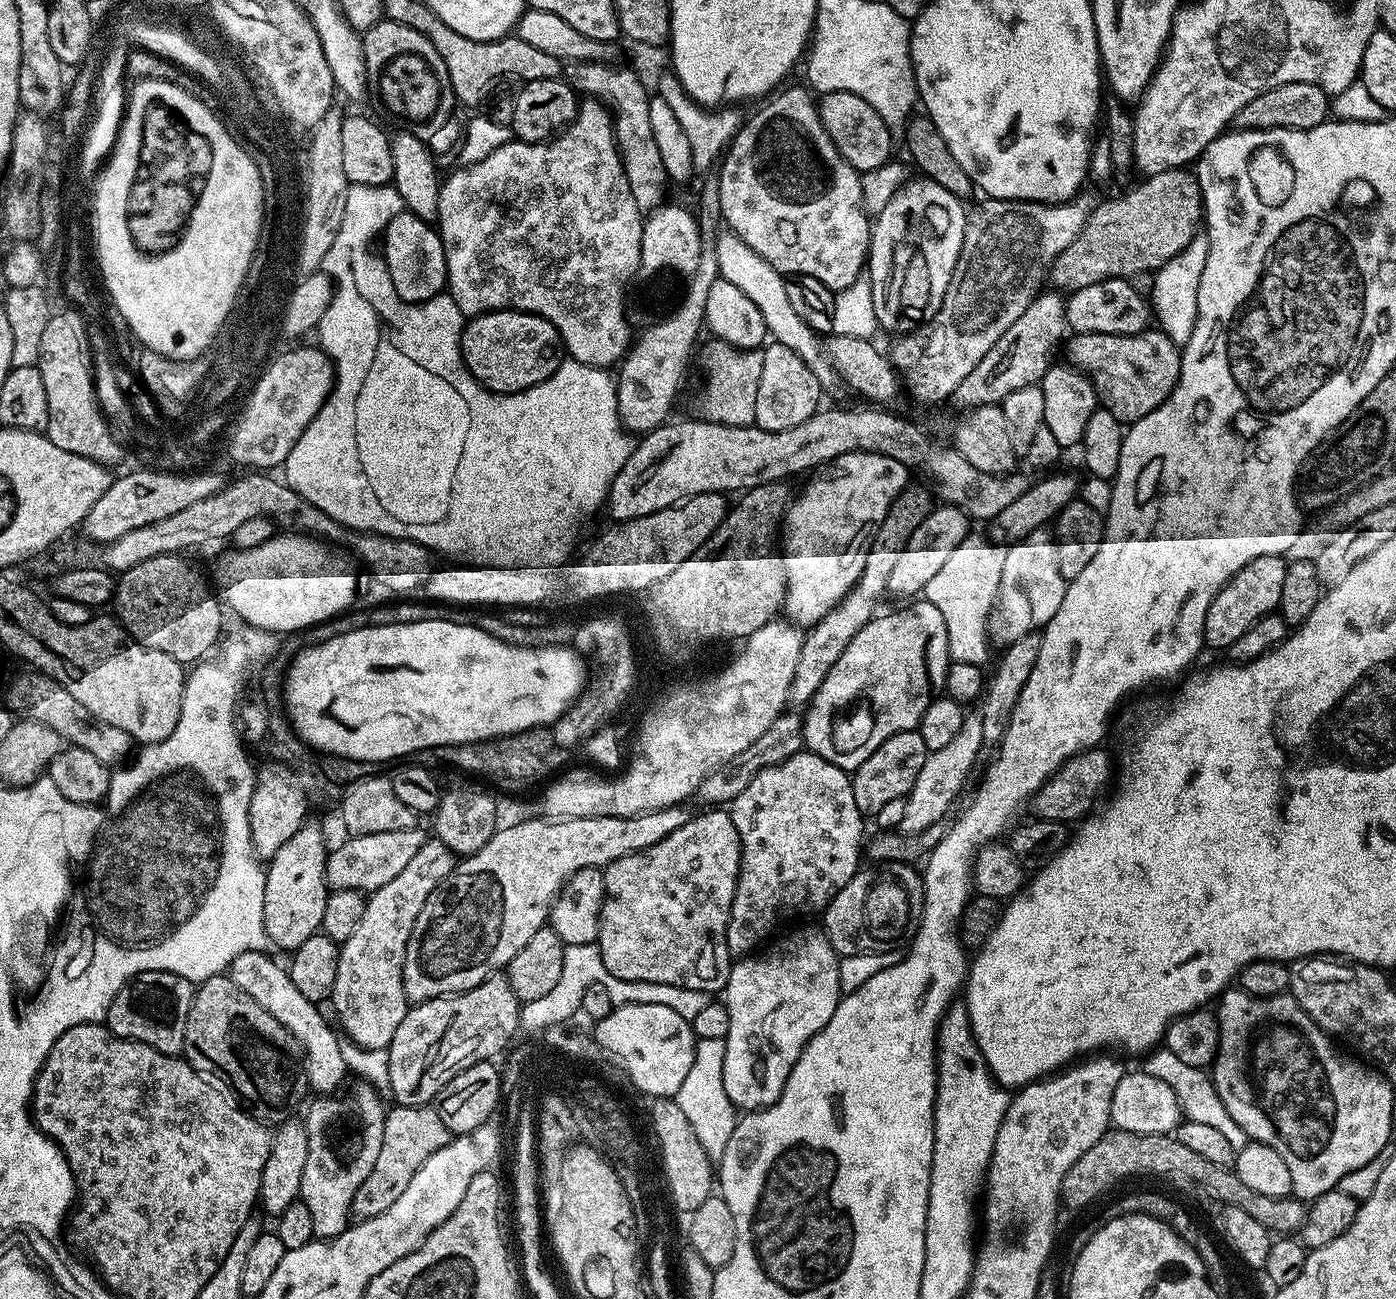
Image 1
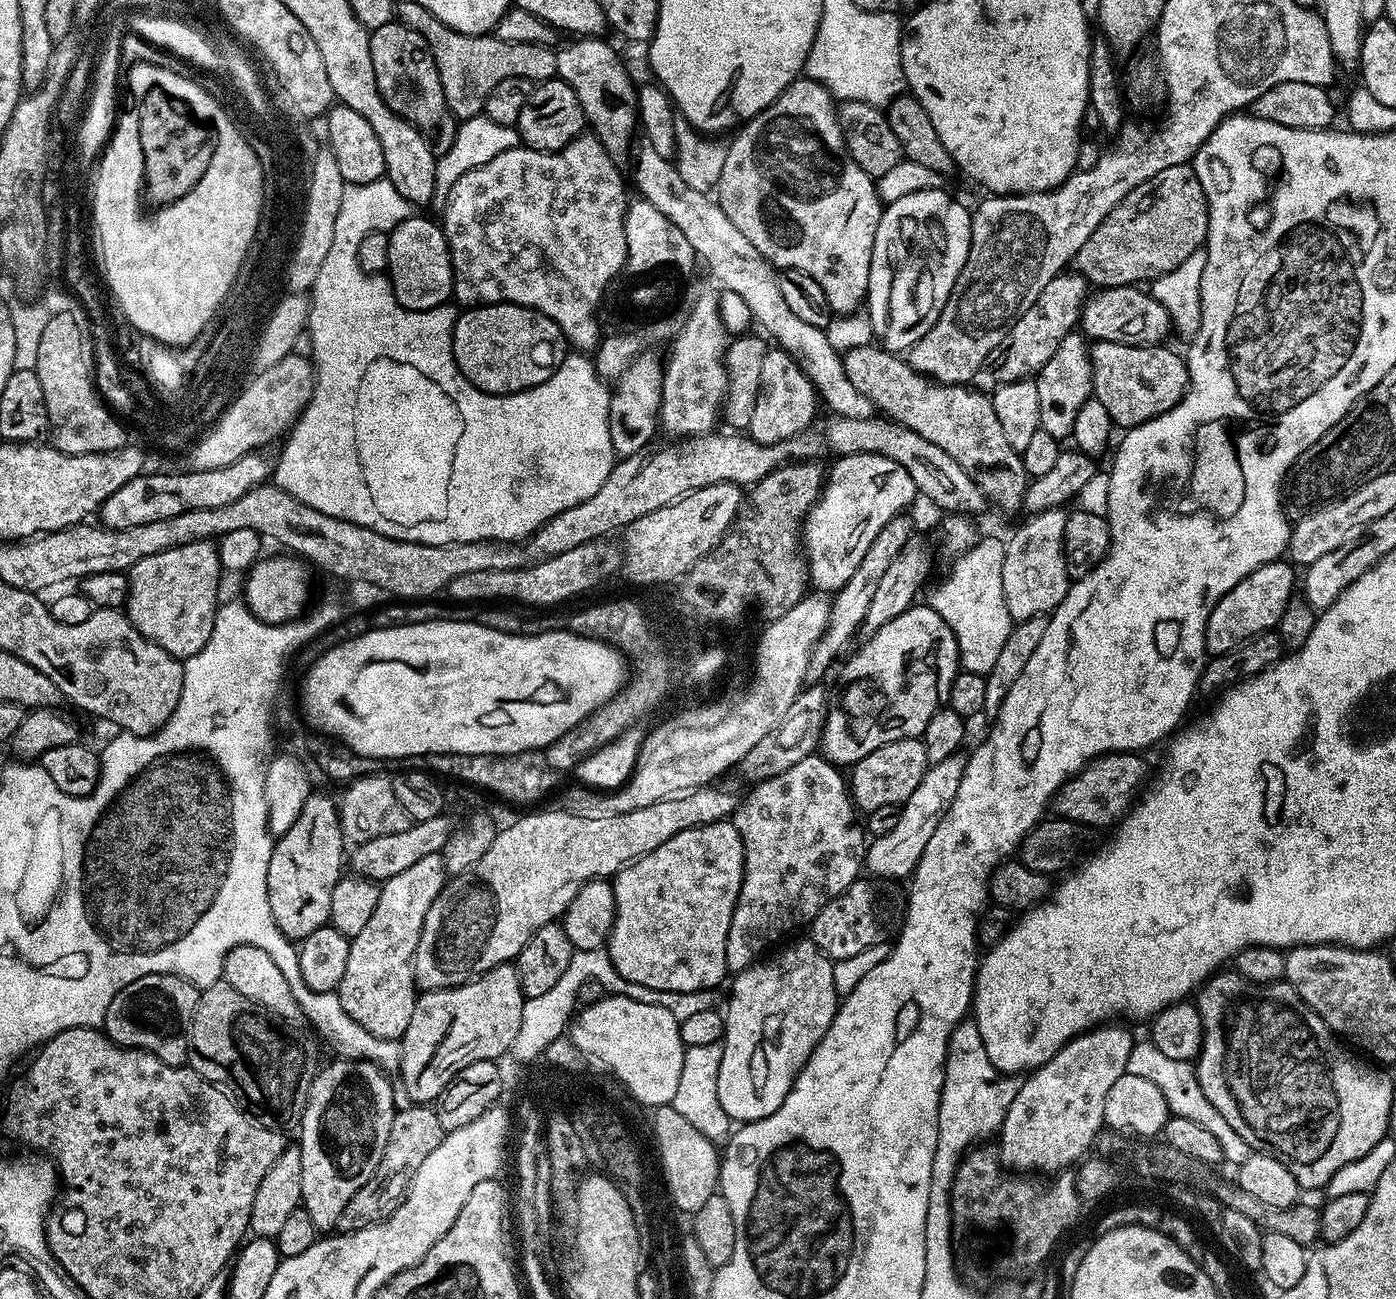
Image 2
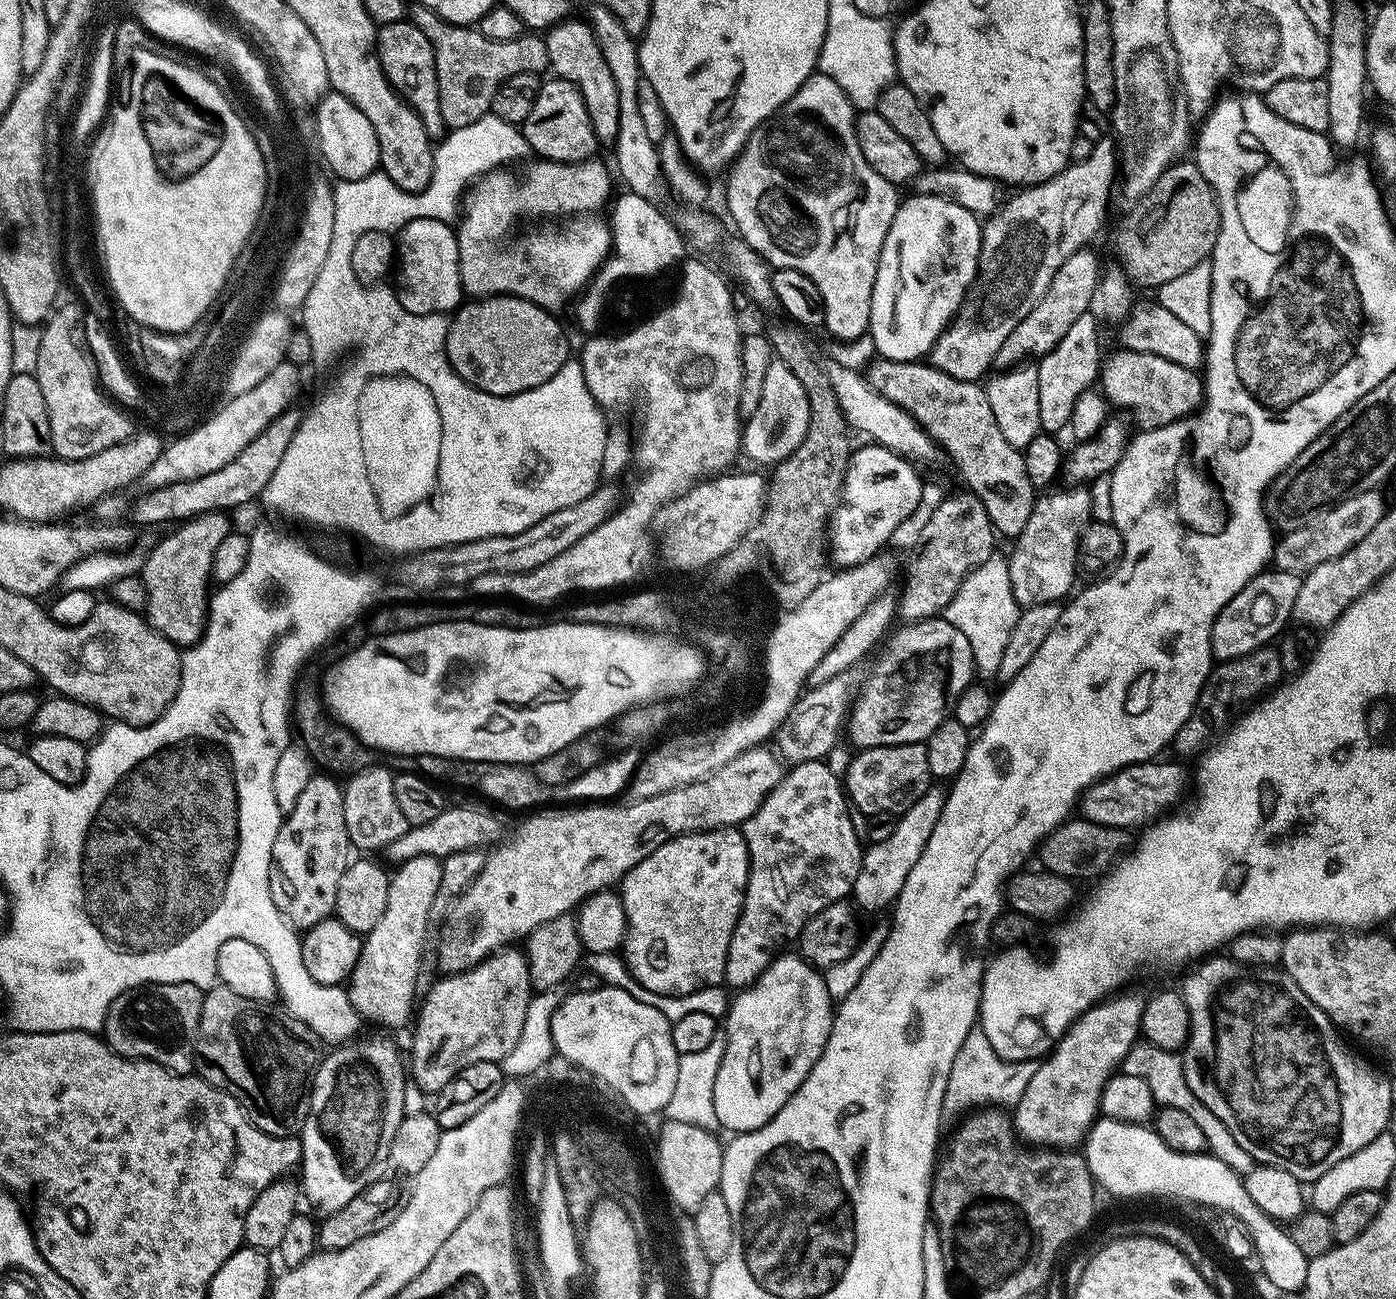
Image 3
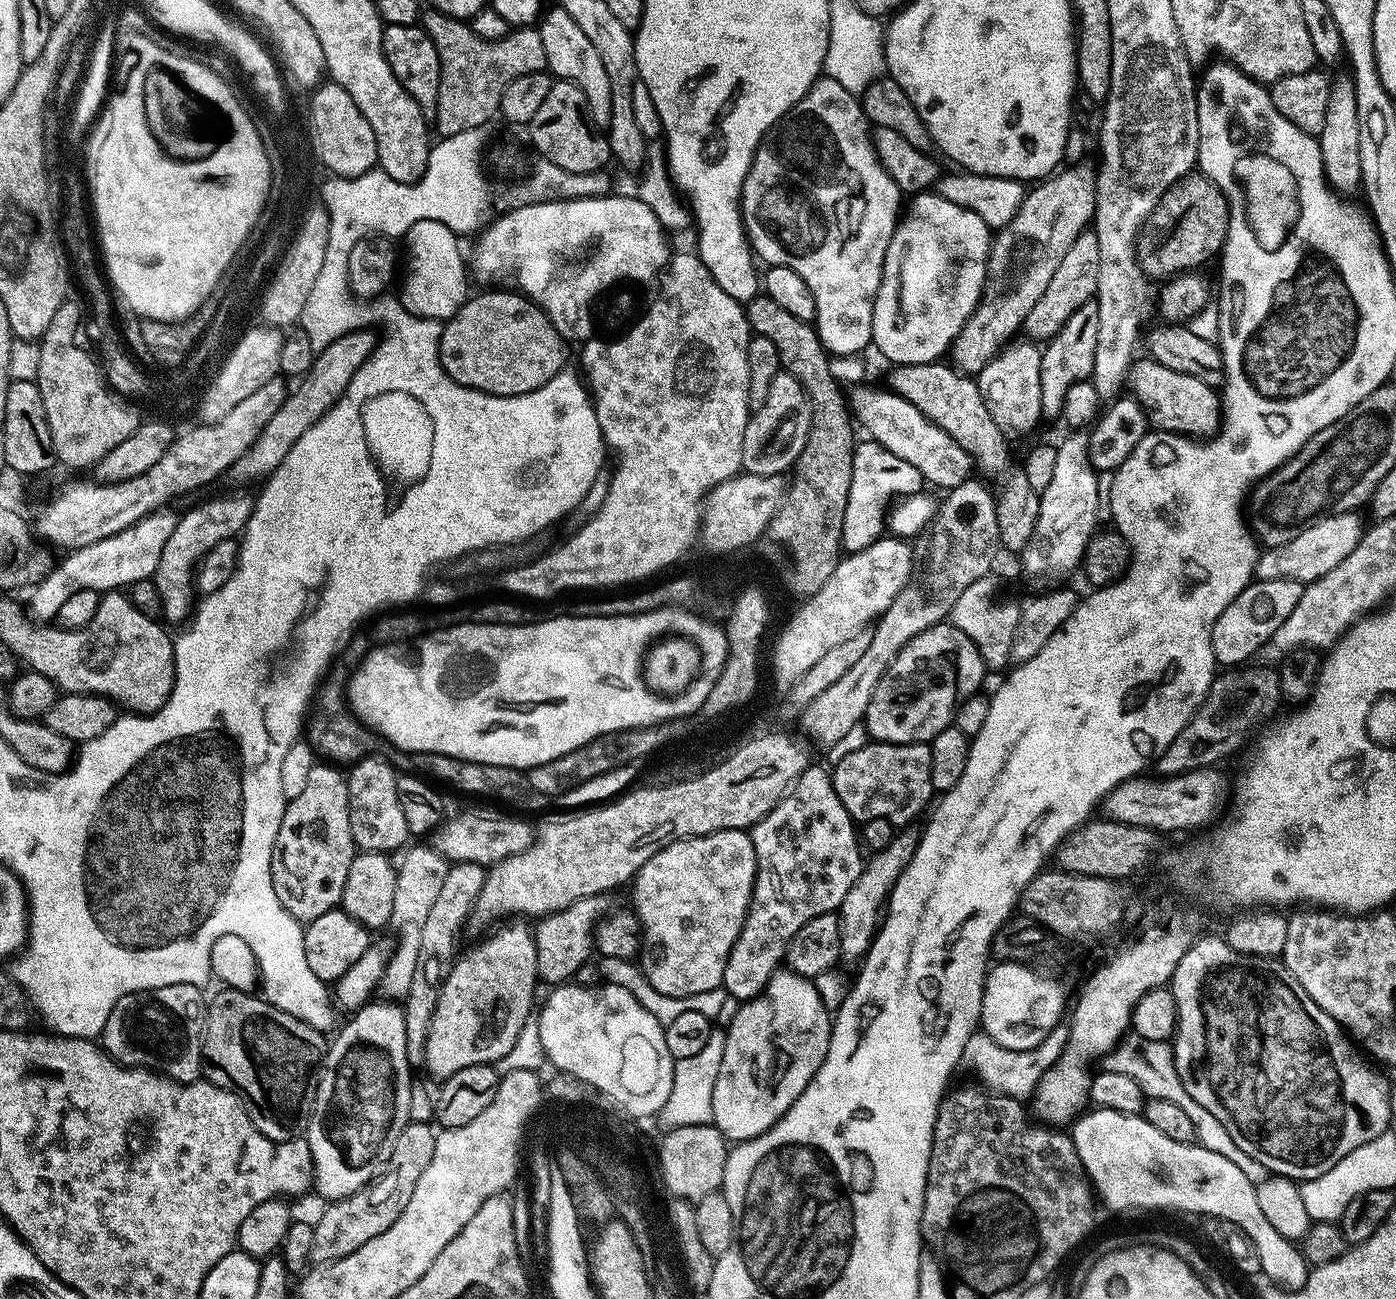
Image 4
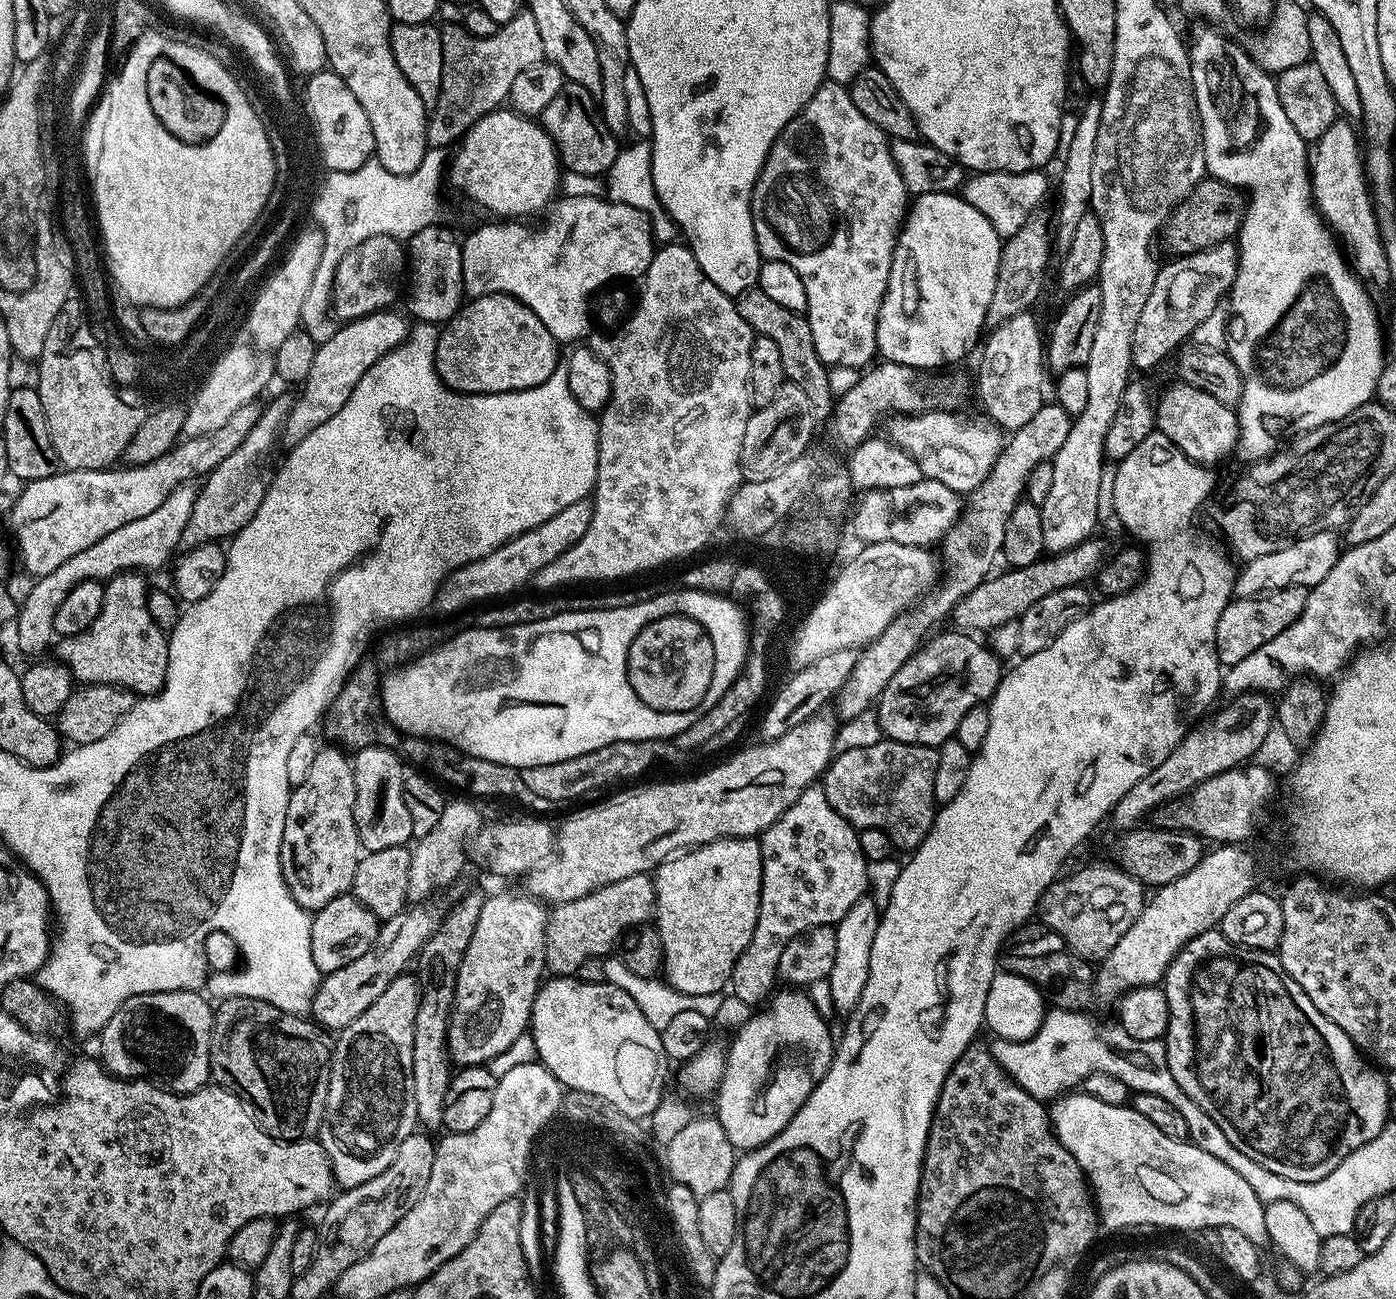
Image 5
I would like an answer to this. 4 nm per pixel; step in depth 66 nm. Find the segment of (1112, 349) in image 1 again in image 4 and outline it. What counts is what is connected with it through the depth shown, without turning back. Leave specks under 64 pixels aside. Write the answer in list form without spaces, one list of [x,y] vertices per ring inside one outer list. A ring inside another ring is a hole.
[[[1137,359],[1129,368],[1126,384],[1131,395],[1144,407],[1149,425],[1162,432],[1179,432],[1193,438],[1217,435],[1222,423],[1222,400],[1217,389],[1202,382],[1202,378],[1190,378],[1190,374],[1170,370],[1170,366],[1162,366],[1157,360],[1143,359]]]

